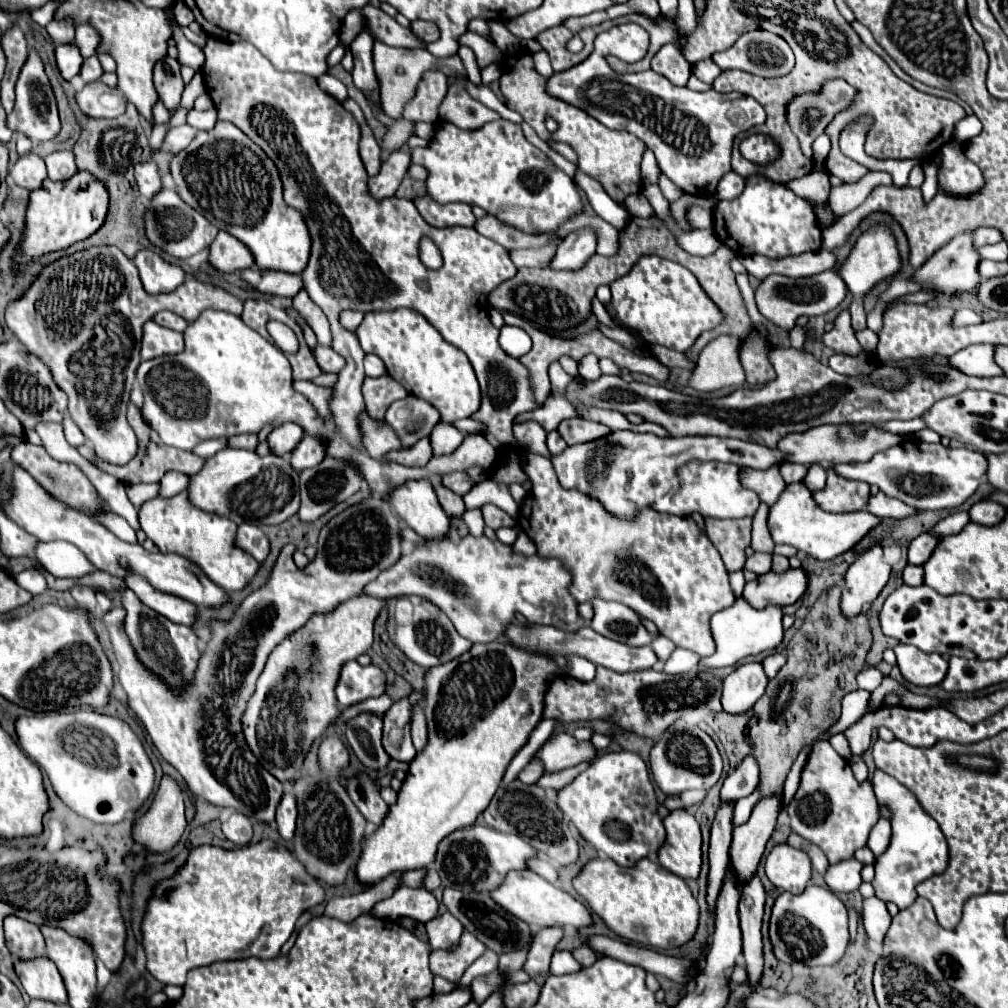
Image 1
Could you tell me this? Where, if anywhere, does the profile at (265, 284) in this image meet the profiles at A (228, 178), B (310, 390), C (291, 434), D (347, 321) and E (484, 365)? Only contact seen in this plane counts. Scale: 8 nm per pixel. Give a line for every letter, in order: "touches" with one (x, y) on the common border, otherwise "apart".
A: touches (277, 269)
B: apart
C: apart
D: apart
E: touches (303, 280)

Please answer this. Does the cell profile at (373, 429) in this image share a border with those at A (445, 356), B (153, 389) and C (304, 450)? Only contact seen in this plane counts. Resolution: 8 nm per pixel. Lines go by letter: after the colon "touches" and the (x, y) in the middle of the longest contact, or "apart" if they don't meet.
A: apart
B: touches (373, 457)
C: apart

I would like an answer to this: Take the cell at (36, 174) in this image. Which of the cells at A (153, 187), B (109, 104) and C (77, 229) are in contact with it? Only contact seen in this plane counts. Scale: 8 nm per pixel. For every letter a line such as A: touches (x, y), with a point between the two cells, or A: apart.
A: apart
B: apart
C: touches (40, 186)

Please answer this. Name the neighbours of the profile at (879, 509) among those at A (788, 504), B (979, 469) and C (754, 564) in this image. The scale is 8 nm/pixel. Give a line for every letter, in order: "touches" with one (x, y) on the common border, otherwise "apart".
A: touches (872, 513)
B: touches (898, 499)
C: apart

